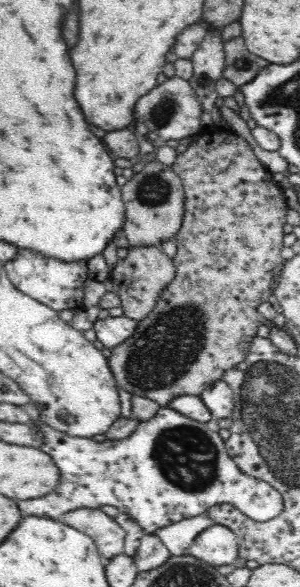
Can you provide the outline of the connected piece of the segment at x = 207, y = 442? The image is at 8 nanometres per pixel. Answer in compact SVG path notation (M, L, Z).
M160 407L152 418L141 421L126 438L107 438L103 442L91 437L70 436L41 421L32 425L44 431L46 442L41 450L52 457L60 471L60 478L58 486L49 495L34 500L16 500L24 515L59 521L72 510L116 506L120 513L136 521L144 532L152 533L160 527L205 514L216 504L231 504L247 517L261 523L270 522L271 518L280 514L283 498L272 485L242 472L228 454L225 442L218 432L208 427L208 423L192 420L172 407Z

